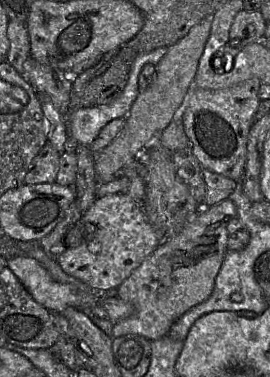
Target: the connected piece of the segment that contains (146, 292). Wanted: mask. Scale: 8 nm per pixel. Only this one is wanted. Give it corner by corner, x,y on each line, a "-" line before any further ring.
227,198
221,203
202,207
195,217
174,237
162,242
116,289
116,296
134,307
134,313
113,324
111,337
139,335
153,341
167,335
172,325
187,311
211,295
216,275
227,253
227,225
237,216
235,203

